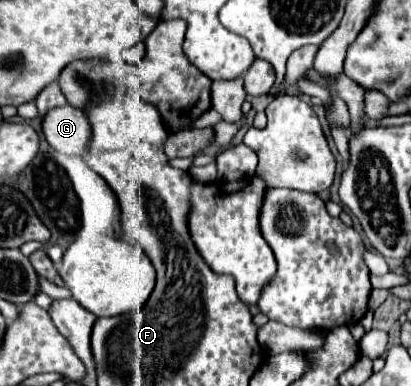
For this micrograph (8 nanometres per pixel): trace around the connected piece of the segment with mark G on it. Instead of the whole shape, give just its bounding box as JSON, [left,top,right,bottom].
[43,105,91,155]

